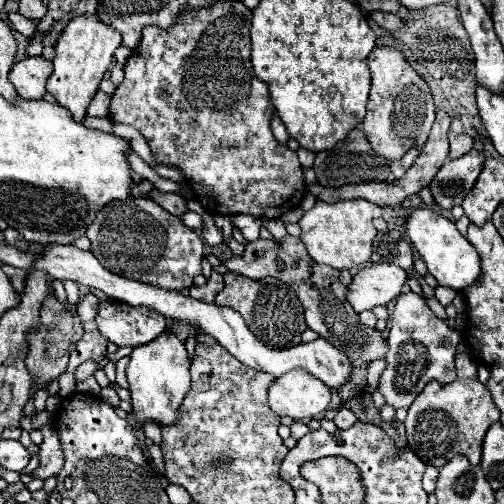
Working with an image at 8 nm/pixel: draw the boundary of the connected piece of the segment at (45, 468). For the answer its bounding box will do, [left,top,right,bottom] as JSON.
[29,426,63,480]

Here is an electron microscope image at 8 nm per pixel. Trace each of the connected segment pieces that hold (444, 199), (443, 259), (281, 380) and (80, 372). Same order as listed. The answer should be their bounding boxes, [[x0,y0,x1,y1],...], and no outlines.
[[429,150,485,210],[405,208,481,290],[269,370,331,420],[75,362,97,382]]

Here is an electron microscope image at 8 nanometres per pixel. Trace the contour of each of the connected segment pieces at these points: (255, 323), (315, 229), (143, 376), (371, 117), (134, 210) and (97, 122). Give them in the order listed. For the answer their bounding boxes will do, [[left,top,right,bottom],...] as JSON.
[[215,272,307,350],[299,198,381,270],[127,332,191,426],[361,46,435,162],[87,196,201,290],[83,116,113,134]]

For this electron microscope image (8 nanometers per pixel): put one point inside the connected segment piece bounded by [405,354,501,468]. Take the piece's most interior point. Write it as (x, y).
(446, 419)

